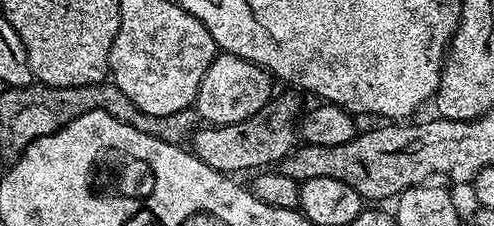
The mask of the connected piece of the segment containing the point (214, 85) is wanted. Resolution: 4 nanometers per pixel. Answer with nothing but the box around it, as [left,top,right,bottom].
[192,52,275,126]

